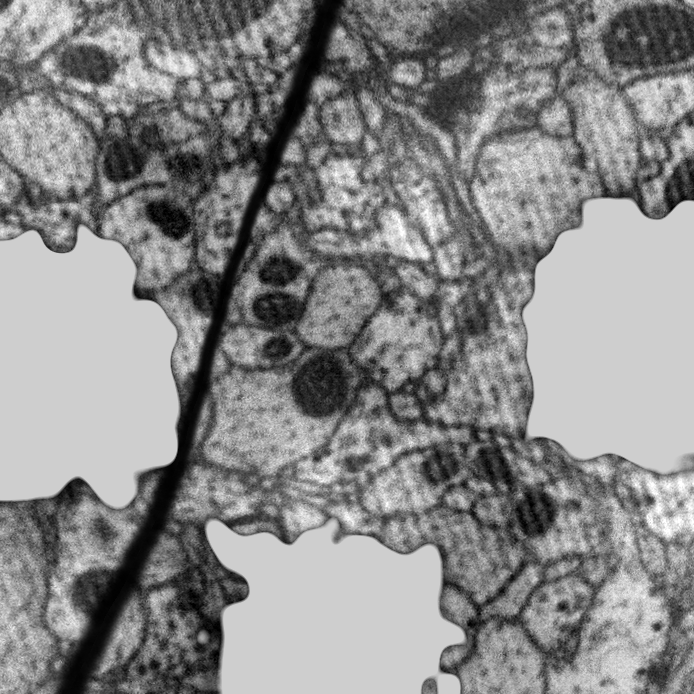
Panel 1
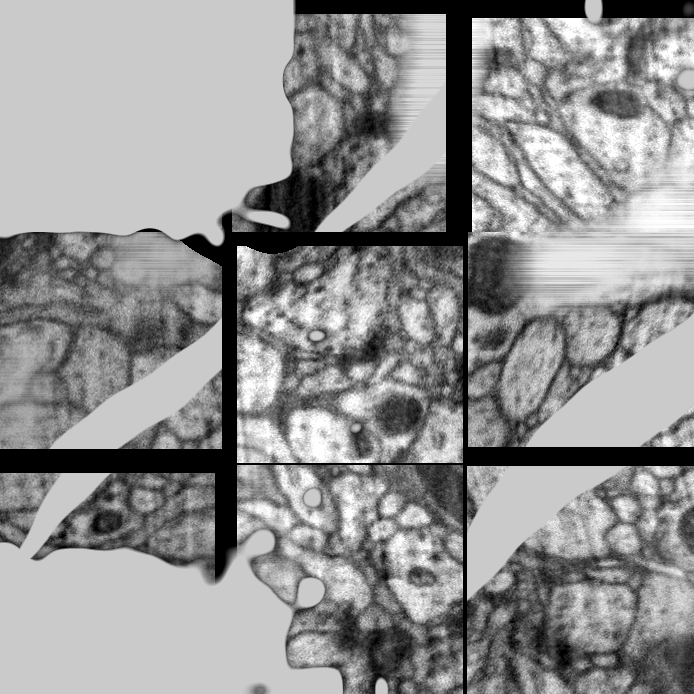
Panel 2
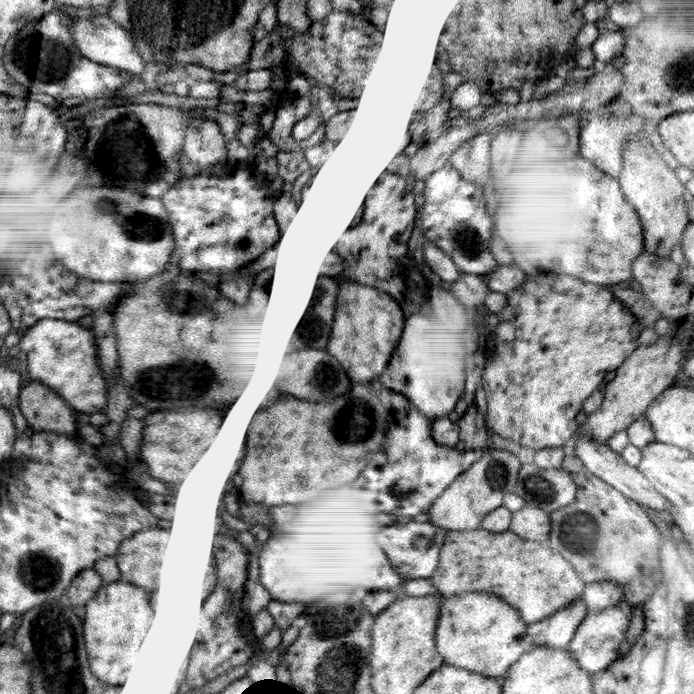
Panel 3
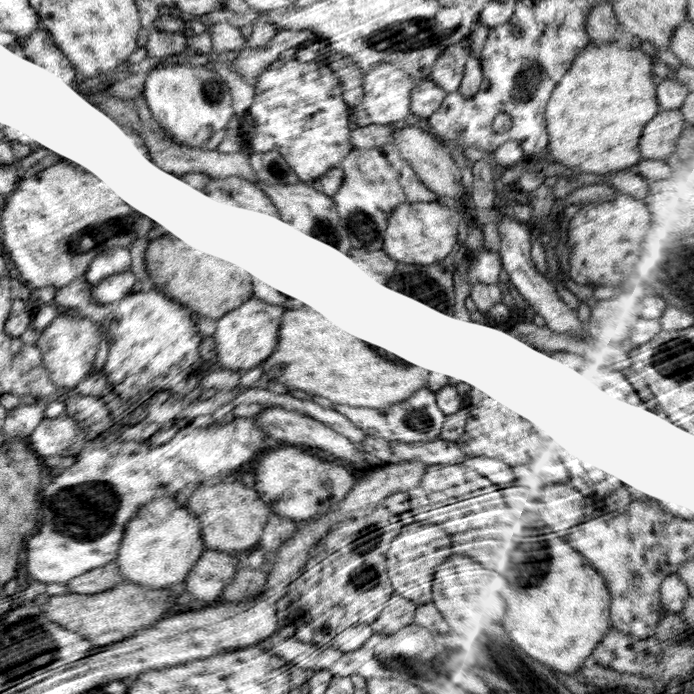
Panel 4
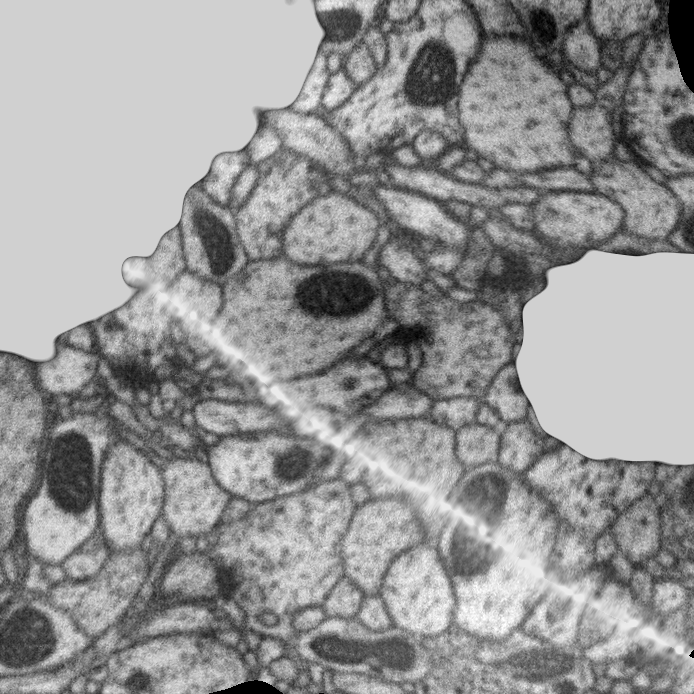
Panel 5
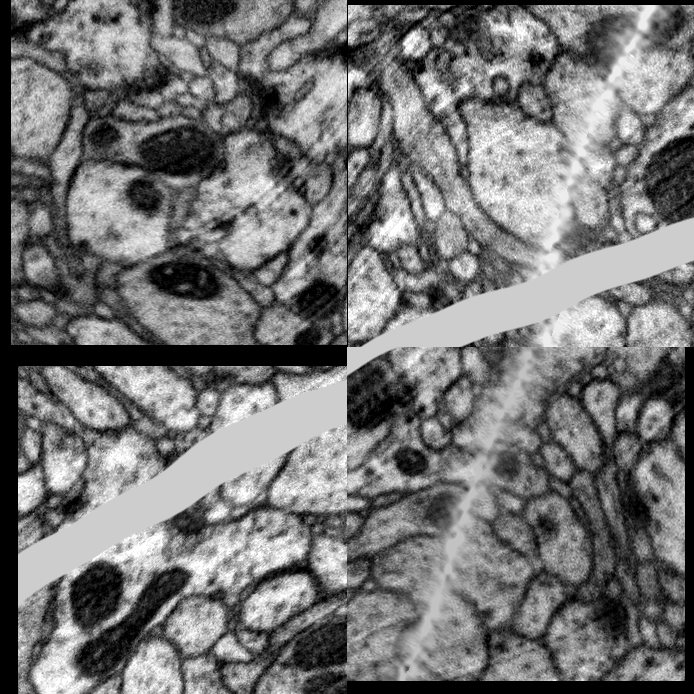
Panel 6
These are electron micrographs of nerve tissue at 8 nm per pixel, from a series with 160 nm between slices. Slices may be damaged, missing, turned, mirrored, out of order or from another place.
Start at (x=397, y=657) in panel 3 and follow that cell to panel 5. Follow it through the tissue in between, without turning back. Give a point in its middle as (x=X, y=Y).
(x=379, y=531)

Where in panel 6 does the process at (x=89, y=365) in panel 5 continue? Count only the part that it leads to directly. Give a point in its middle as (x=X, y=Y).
(x=65, y=460)

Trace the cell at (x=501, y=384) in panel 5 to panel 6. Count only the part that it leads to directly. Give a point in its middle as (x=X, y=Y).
(x=563, y=546)

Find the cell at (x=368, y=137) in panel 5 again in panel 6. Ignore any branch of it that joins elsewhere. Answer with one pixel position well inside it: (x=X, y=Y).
(x=503, y=44)

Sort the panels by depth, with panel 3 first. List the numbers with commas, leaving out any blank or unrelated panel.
3, 1, 6, 2, 4, 5

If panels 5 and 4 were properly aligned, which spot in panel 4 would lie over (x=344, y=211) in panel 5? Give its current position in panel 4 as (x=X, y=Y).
(x=435, y=215)

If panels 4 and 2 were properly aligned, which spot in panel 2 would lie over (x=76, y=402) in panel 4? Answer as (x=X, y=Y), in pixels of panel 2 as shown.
(x=505, y=190)

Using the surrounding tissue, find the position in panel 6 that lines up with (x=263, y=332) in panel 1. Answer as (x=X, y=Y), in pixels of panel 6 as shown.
(x=304, y=327)

